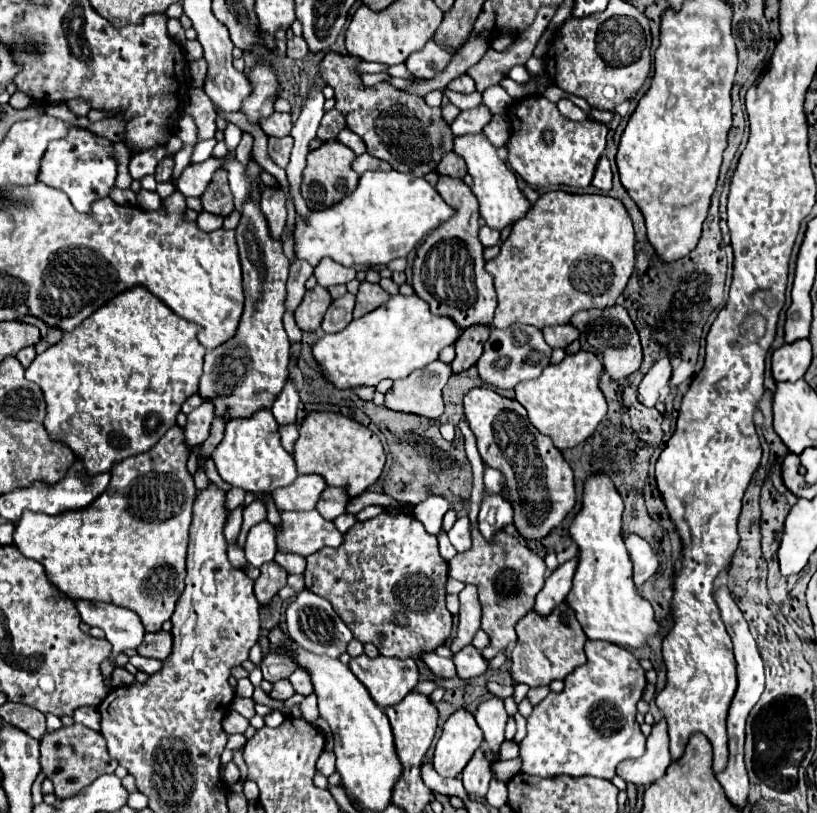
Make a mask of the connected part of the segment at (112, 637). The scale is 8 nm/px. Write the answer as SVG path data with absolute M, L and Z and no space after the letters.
M74 600L74 606L83 622L104 630L106 640L112 644L112 665L116 666L116 658L122 650L138 648L142 644L146 630L142 632L142 622L134 612L108 602L90 600Z

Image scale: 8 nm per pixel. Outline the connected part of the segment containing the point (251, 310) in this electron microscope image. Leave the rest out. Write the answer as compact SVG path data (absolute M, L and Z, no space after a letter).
M250 156L244 168L250 180L250 198L242 206L242 218L236 226L236 240L240 250L240 262L244 272L244 296L246 306L234 340L214 348L204 358L204 374L200 378L198 394L210 398L216 404L216 414L222 416L228 410L230 418L250 416L260 408L270 408L274 396L284 388L290 362L290 340L282 328L284 298L286 298L286 278L288 278L288 258L282 252L282 242L270 236L266 216L260 210L260 174L262 166Z

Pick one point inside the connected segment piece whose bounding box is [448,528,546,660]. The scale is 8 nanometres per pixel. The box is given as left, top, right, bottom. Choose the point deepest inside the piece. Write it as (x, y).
(505, 571)

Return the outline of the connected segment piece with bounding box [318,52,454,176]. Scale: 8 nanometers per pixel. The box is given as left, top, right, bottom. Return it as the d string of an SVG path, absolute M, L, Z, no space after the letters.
M326 52L318 68L318 76L334 88L336 108L346 118L346 128L364 140L370 156L388 162L398 172L424 176L436 170L442 154L452 150L454 144L454 134L442 118L442 108L432 108L424 102L424 96L402 92L388 82L366 88L358 64L362 64L358 56Z

